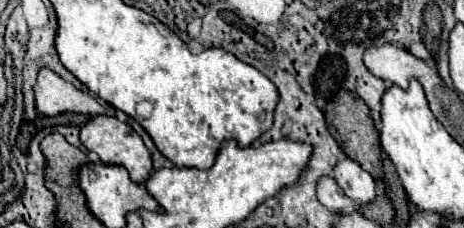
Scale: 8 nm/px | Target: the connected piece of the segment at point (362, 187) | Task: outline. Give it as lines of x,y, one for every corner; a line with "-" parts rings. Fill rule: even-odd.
348,157
338,161
338,167
334,167
334,179
342,187
344,195
358,203
368,203
376,197
372,175

